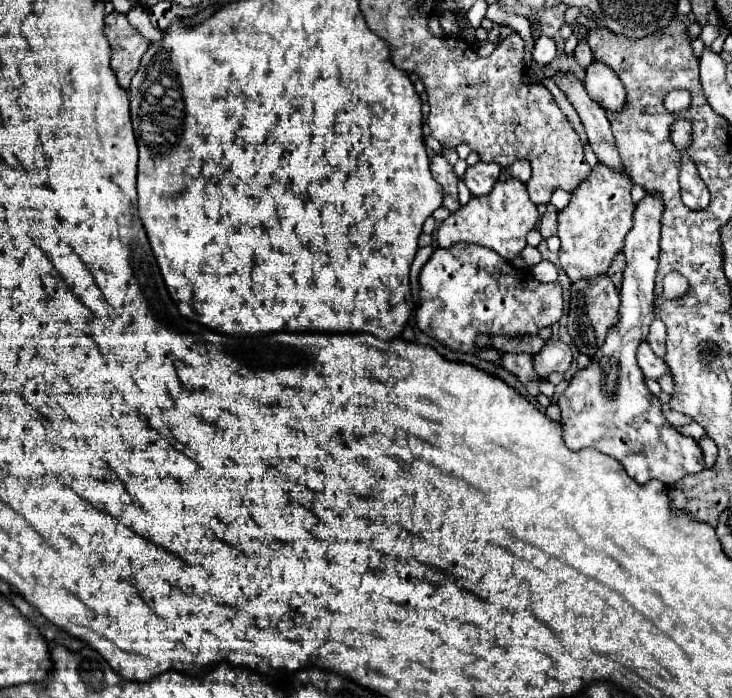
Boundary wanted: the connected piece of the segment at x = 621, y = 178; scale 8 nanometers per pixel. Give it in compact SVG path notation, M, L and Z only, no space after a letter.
M599 162L589 170L589 178L577 186L571 194L571 202L557 214L557 236L561 240L559 260L569 280L593 278L607 272L611 260L623 248L625 234L633 226L635 204L631 200L633 182L627 178L625 170L613 170Z

